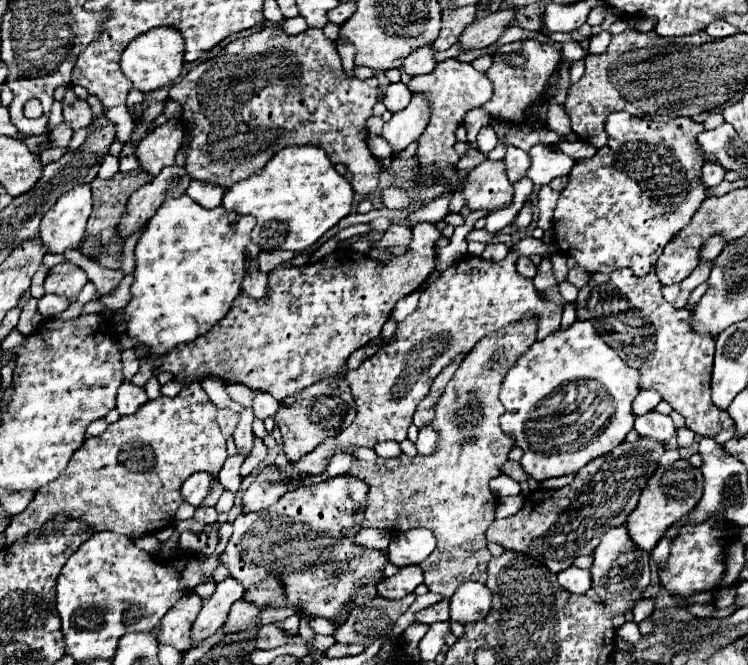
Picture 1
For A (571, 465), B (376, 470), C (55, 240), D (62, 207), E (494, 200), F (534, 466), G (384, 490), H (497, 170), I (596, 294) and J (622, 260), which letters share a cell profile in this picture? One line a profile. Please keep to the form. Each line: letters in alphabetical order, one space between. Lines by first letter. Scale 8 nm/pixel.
A F
B G
C D
E H
I
J

